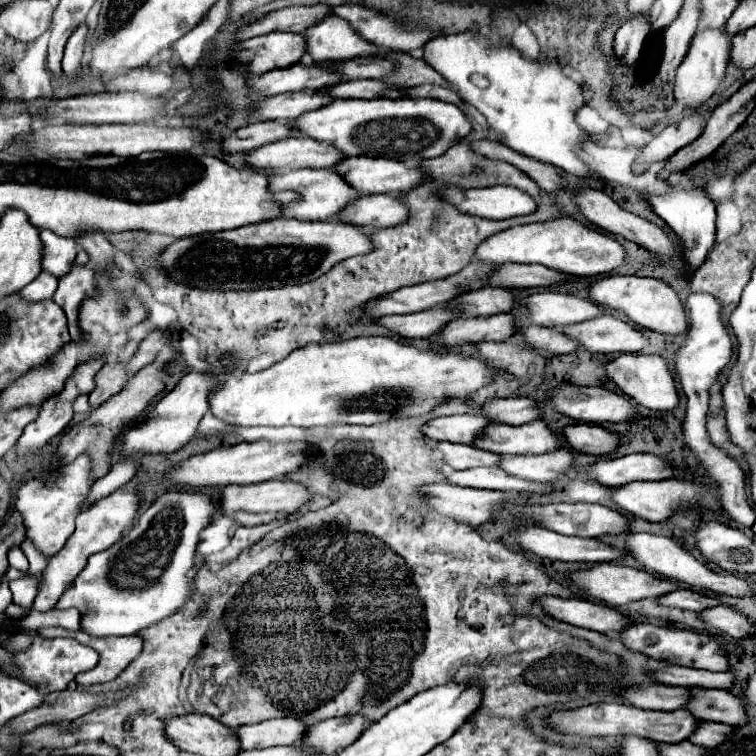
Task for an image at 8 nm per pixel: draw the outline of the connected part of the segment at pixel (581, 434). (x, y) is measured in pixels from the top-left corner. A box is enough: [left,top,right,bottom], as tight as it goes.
[563,424,621,456]

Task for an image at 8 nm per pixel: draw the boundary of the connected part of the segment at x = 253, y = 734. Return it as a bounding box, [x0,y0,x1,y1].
[235,718,307,750]

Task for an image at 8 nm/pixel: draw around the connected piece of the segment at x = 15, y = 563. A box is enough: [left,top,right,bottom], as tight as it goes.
[9,548,29,570]

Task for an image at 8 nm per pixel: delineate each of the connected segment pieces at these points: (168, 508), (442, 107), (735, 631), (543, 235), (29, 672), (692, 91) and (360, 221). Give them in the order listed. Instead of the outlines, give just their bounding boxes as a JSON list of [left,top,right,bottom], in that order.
[[57,490,215,636],[289,98,471,164],[699,604,753,638],[473,218,625,276],[13,630,99,694],[675,30,731,110],[337,194,409,228]]

